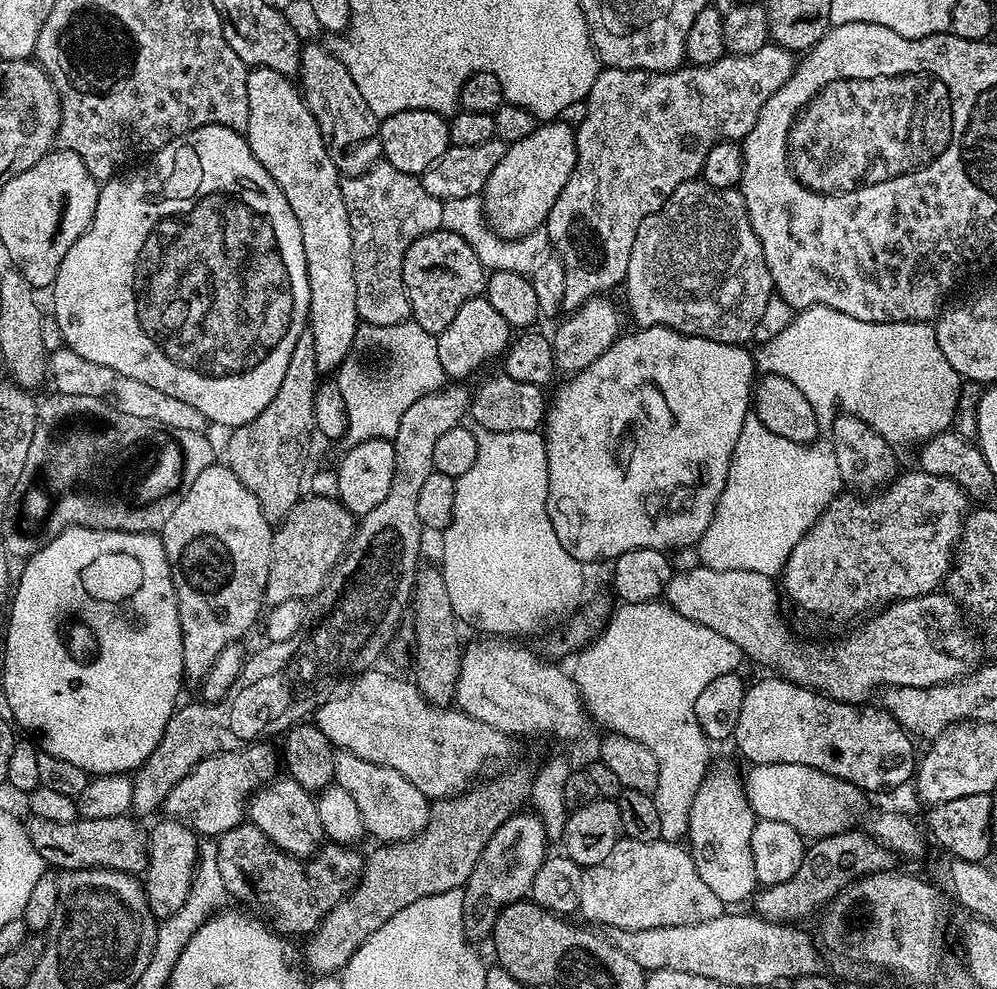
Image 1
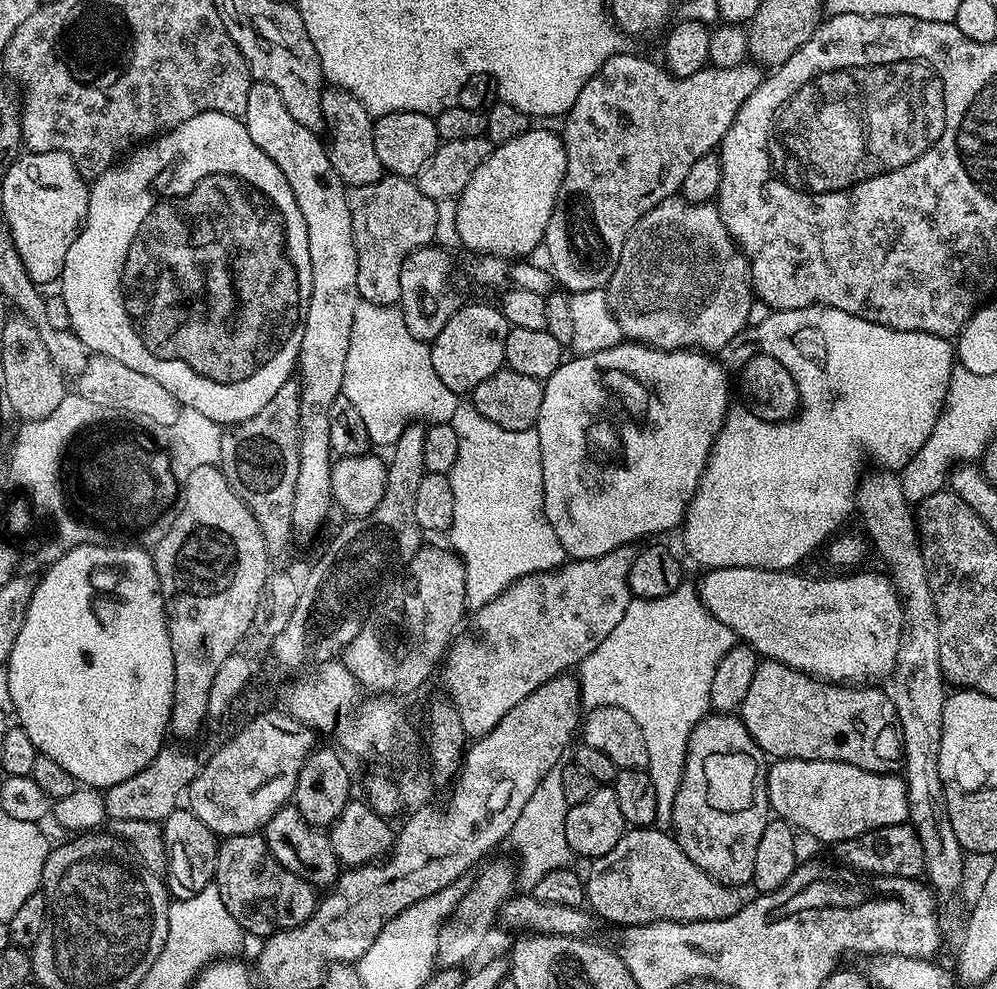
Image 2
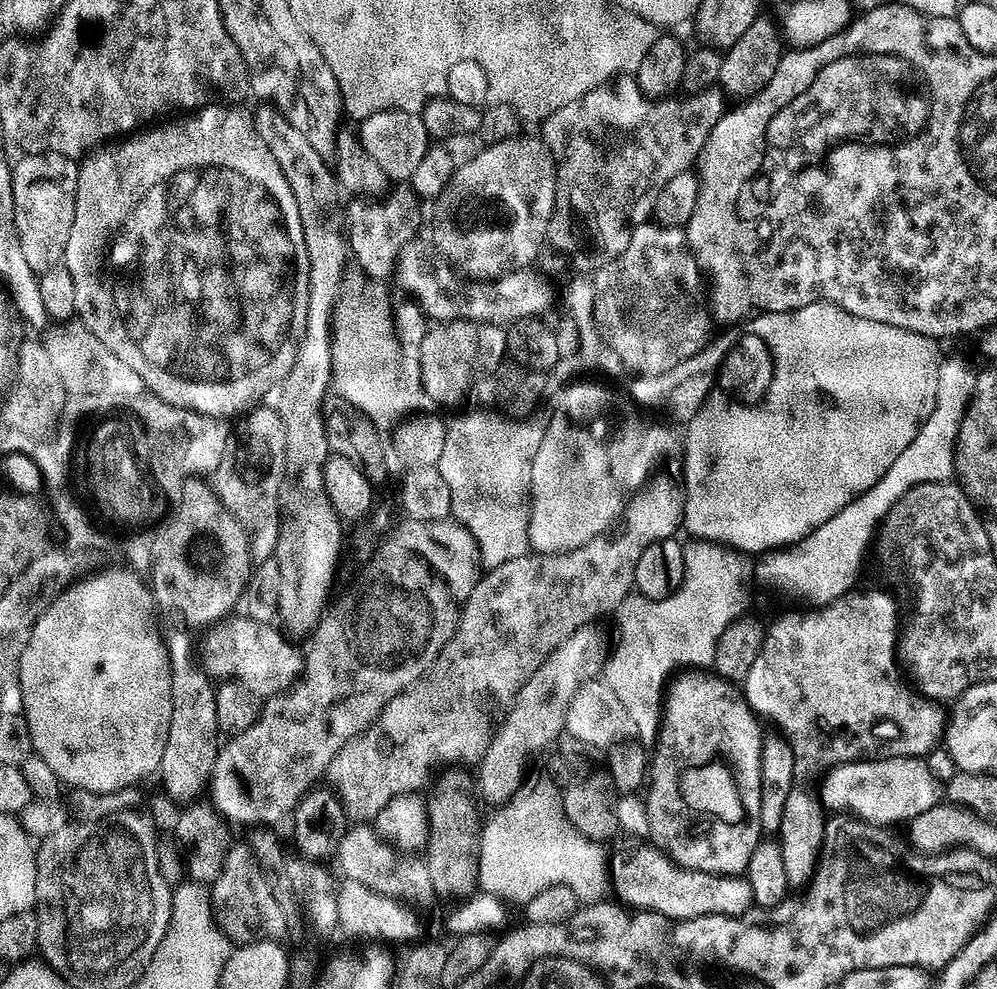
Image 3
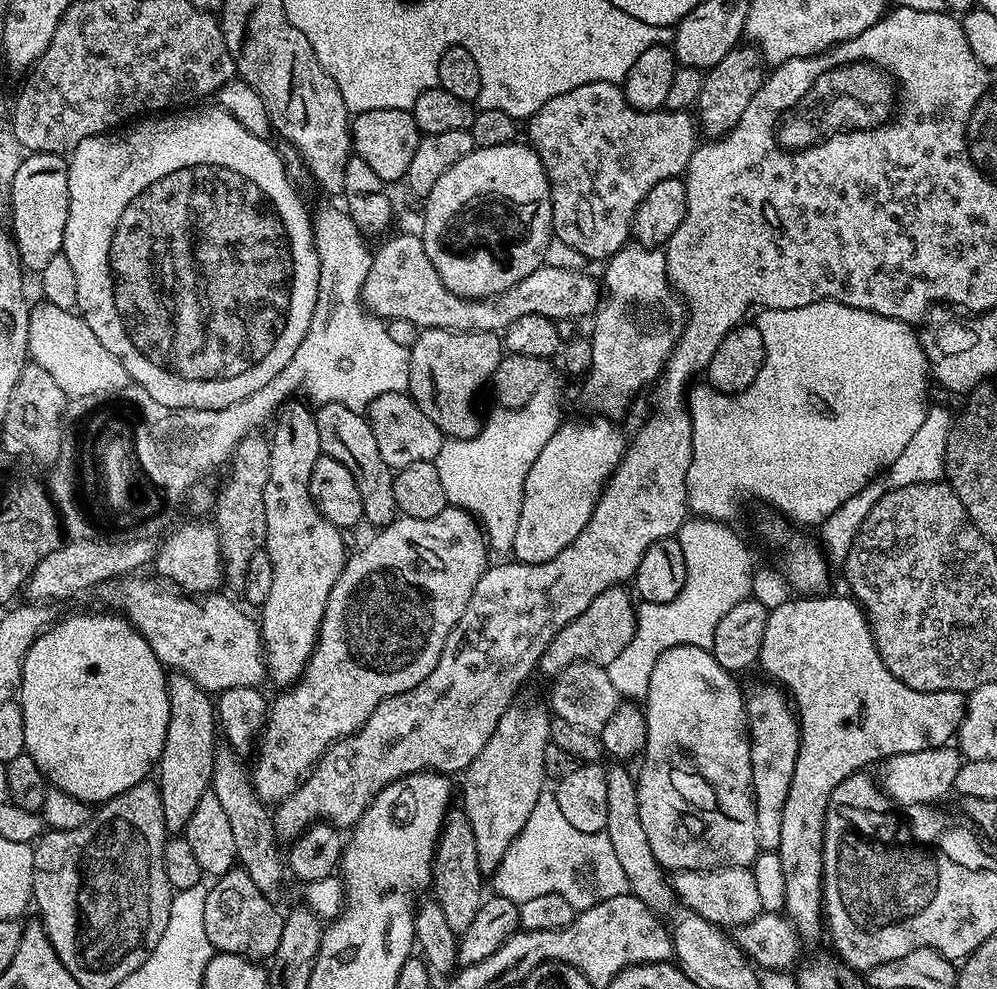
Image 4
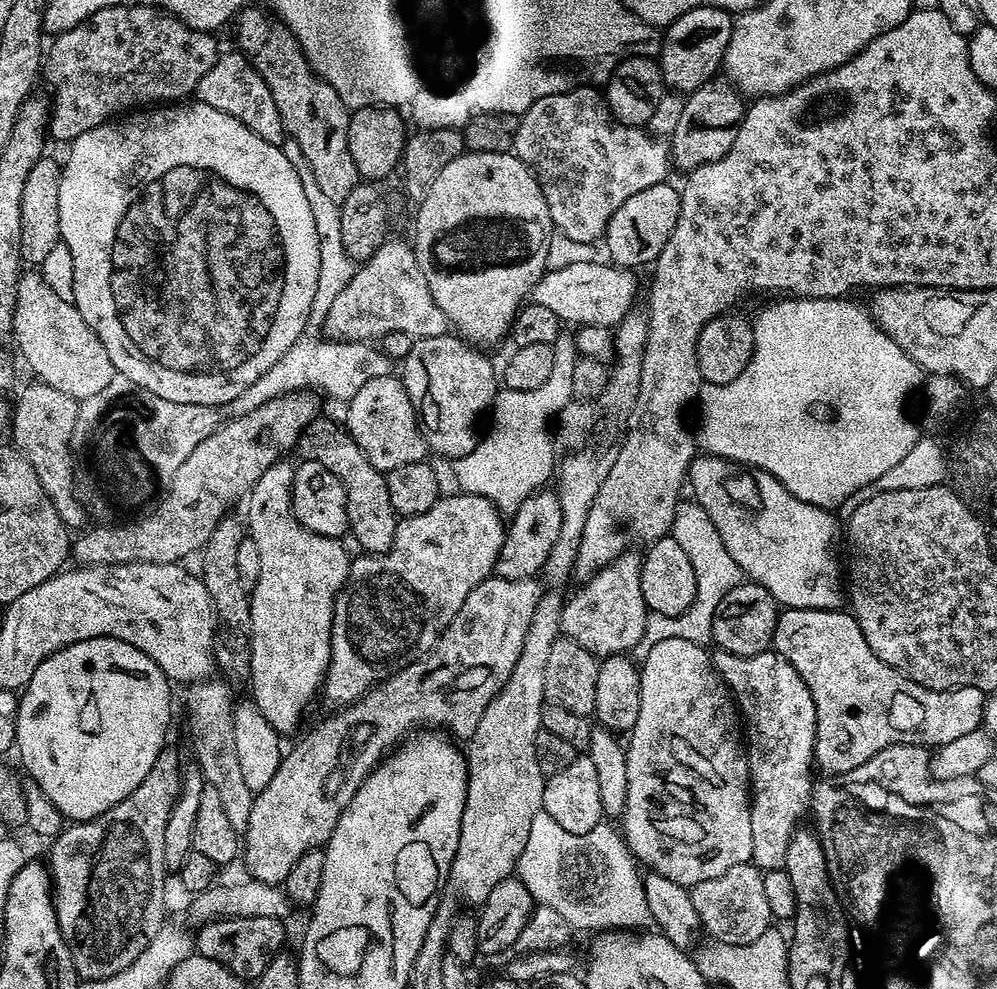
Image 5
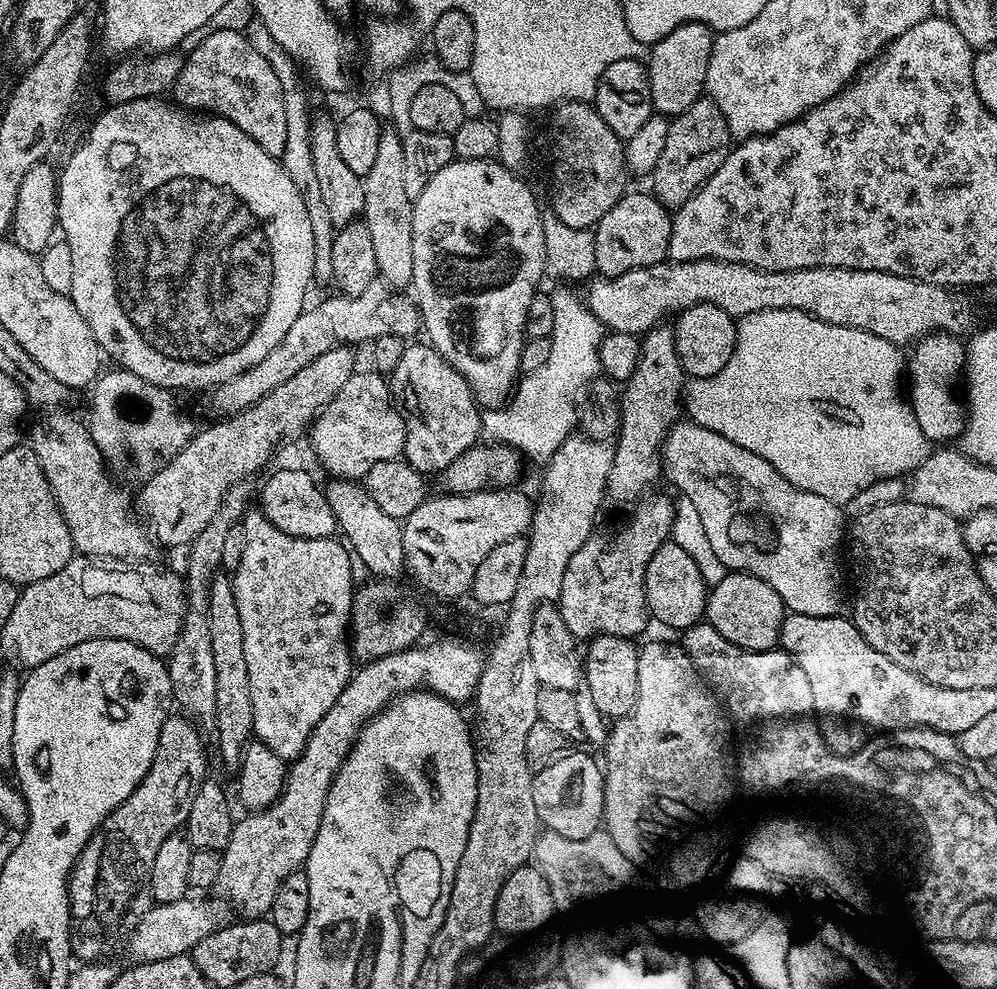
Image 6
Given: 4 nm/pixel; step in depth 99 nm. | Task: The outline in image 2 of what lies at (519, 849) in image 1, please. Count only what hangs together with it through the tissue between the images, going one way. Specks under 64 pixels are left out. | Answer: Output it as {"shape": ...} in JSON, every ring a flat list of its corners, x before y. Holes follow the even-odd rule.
{"shape":[[489,859,483,865,484,872,475,873,476,881,469,883,467,892,459,897,452,909,452,915,439,925,440,951,438,960,443,967,455,968,463,965,463,960,468,960,488,940,488,931,497,926,498,917,505,901,513,895,512,887,516,884,516,872,508,860]]}

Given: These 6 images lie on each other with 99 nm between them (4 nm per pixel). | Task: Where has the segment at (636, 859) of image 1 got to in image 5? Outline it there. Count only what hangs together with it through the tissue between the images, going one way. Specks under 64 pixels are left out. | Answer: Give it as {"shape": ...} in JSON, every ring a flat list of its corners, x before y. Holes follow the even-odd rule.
{"shape":[[755,864,730,866,726,874,698,882,690,888,694,909,700,919,700,928,708,931,718,944,749,944,773,927,774,917,762,887,764,872]]}

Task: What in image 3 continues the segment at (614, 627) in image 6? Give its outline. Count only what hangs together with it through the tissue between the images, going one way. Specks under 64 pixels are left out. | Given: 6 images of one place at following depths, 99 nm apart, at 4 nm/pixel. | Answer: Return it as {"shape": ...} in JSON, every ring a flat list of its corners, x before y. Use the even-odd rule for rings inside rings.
{"shape":[[596,626,581,628,575,632,522,686,522,690,512,701,511,708,504,713,502,723,497,727,486,754,474,772,474,784,478,796,492,806,503,806,512,799,514,793,520,791,525,783,524,775,528,772,528,763,539,752,555,745,560,737,565,735,568,708,575,698,577,687,588,680,597,679,601,675,606,659,606,644,600,637]]}

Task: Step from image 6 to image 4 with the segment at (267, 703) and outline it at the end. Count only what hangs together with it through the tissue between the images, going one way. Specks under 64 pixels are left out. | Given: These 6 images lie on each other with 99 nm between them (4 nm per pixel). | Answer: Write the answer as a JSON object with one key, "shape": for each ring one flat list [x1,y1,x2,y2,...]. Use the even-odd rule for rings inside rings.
{"shape":[[293,398,279,409,271,428,270,478,266,478,266,490,264,491,262,546,270,554,270,566,274,566,274,582,270,585,270,594,259,609,261,612,260,616,258,615,258,623,260,638,264,642,267,679,273,680,276,684,284,684,280,686,291,686,300,679,304,667,308,664,308,659,316,649,322,614,326,610,330,590,334,590,334,582,338,582,338,574,342,574,344,569,346,551,344,552,344,540,340,537,343,536,341,529,333,526,316,509,310,498,308,489,310,470,322,454,313,409,303,399]]}

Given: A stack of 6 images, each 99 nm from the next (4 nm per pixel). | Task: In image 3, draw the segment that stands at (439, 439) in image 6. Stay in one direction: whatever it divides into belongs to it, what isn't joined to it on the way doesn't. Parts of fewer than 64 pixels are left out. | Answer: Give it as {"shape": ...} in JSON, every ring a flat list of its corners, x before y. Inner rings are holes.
{"shape":[[446,320,431,325,422,338,418,349,420,369,422,370,422,384,424,392,435,404,456,404,464,395,475,389,476,383,487,372,492,372,505,359,508,347,506,346,506,331,501,325,482,322,481,320]]}

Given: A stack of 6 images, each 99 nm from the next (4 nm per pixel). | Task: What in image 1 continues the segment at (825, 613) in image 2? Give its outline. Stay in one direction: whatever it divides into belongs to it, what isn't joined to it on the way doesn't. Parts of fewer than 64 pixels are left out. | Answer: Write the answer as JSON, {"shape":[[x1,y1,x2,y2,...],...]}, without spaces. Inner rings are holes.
{"shape":[[695,567,688,568,685,572,677,571,669,582,666,602,673,610,702,626,710,626,710,630,718,630,718,634,722,634,722,638,730,638,730,642,734,642,734,646,738,646,747,659,749,656,754,663,765,664,768,670,779,674,783,679,803,684,806,688,844,704,863,705,867,701,864,699,875,688,933,688,939,684,950,684,953,680,963,680,981,667,981,637,968,629,969,621,960,605,943,591,937,590,931,595,909,600,895,600,871,618,865,619,861,623,865,624,849,638,848,644,828,644,825,648,820,644,812,644,809,648,799,648,792,641,792,636,780,617,781,597,778,595,777,581,773,577,754,574,750,570]]}

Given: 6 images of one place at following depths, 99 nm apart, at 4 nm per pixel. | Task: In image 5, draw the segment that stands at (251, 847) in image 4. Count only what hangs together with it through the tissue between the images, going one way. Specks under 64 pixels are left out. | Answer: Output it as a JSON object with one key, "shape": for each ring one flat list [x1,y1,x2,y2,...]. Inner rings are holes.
{"shape":[[220,678,195,681,186,689,186,712,195,763,204,776,205,783,213,786,221,797,222,806,230,824,242,832,248,827,250,810,253,809,254,793,246,784,242,766,239,765,238,746,235,745,231,687]]}

